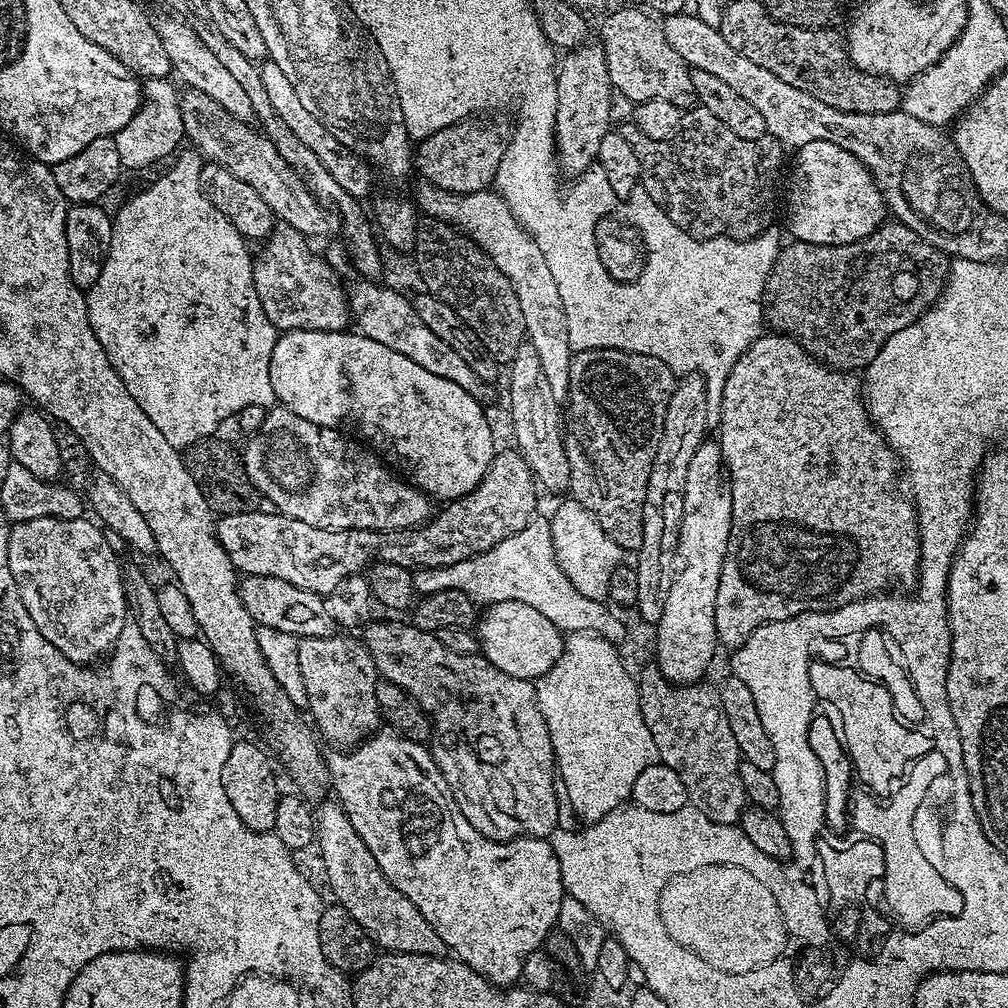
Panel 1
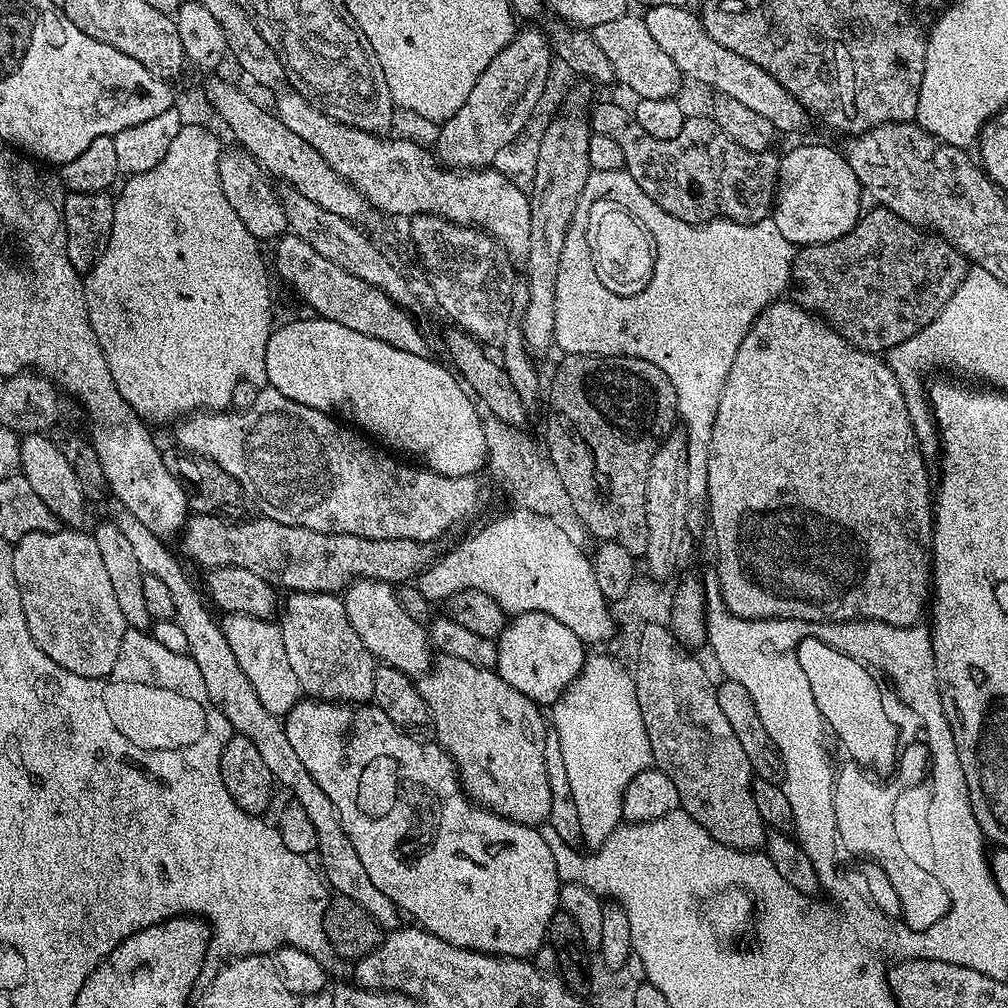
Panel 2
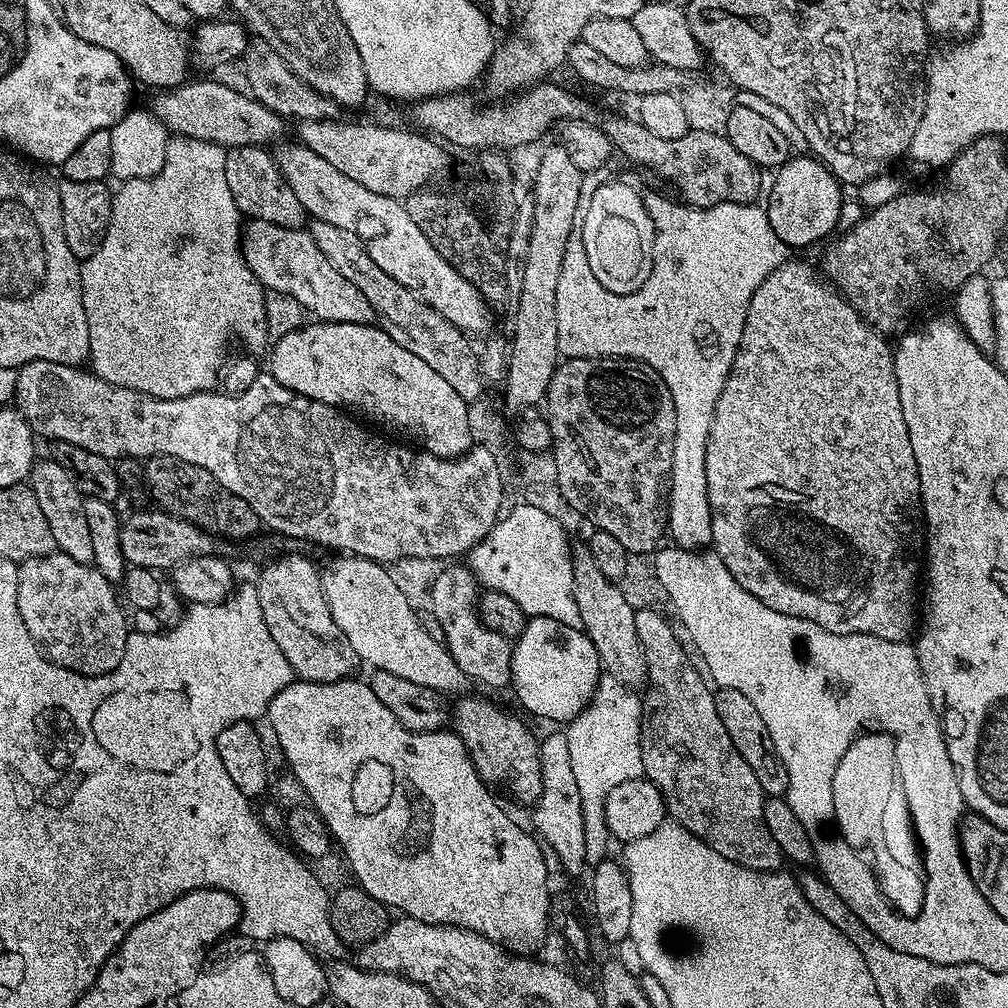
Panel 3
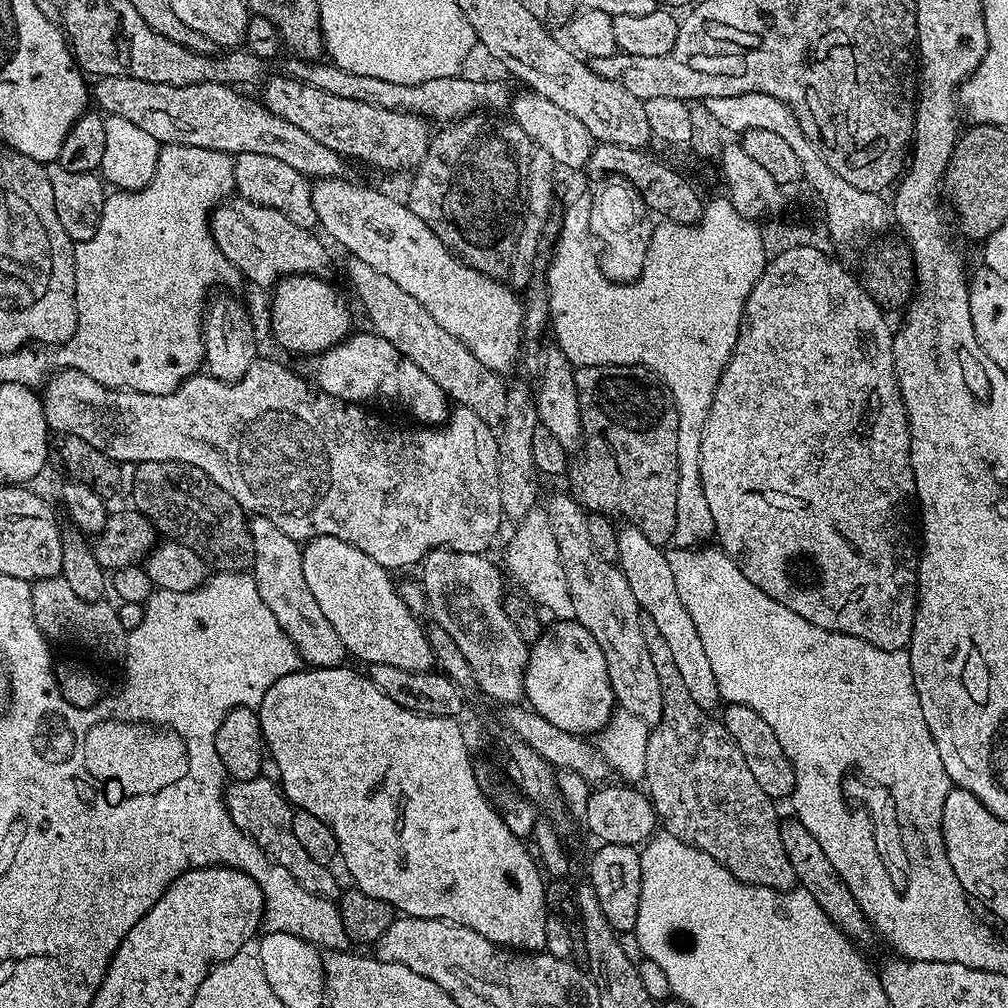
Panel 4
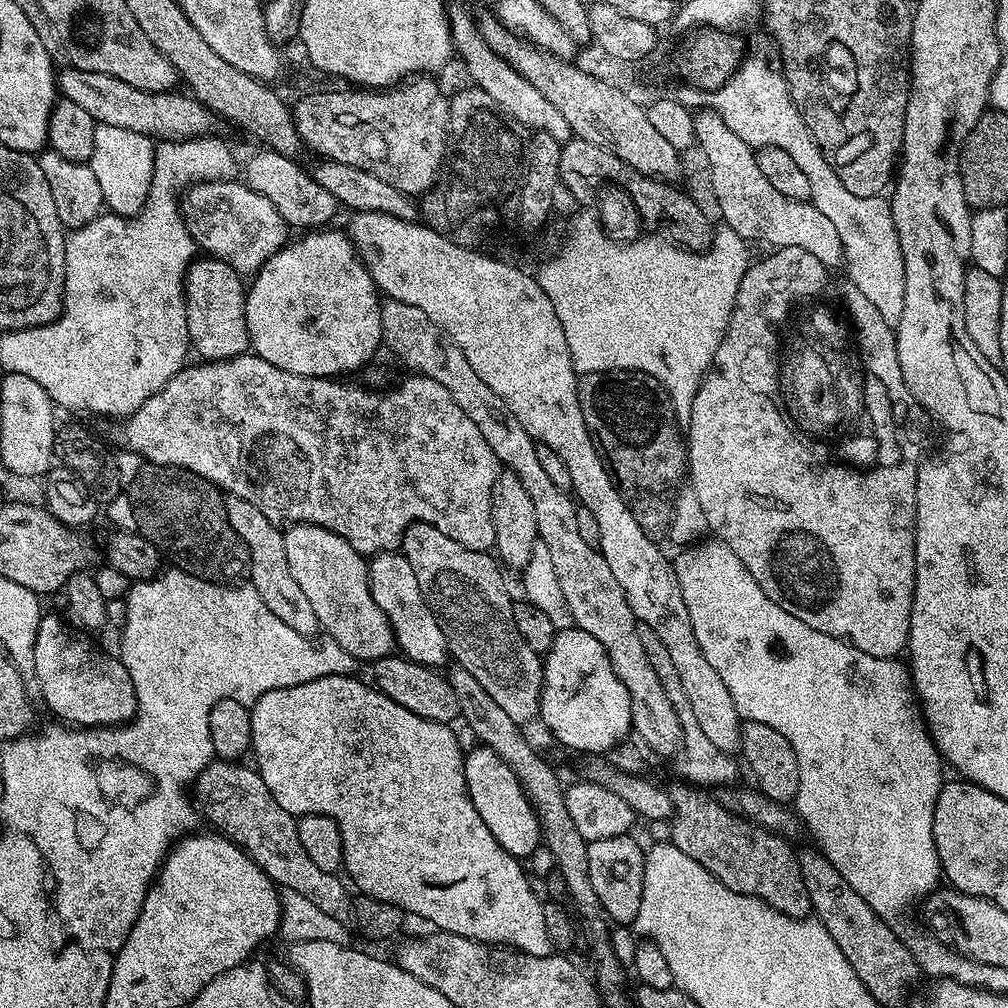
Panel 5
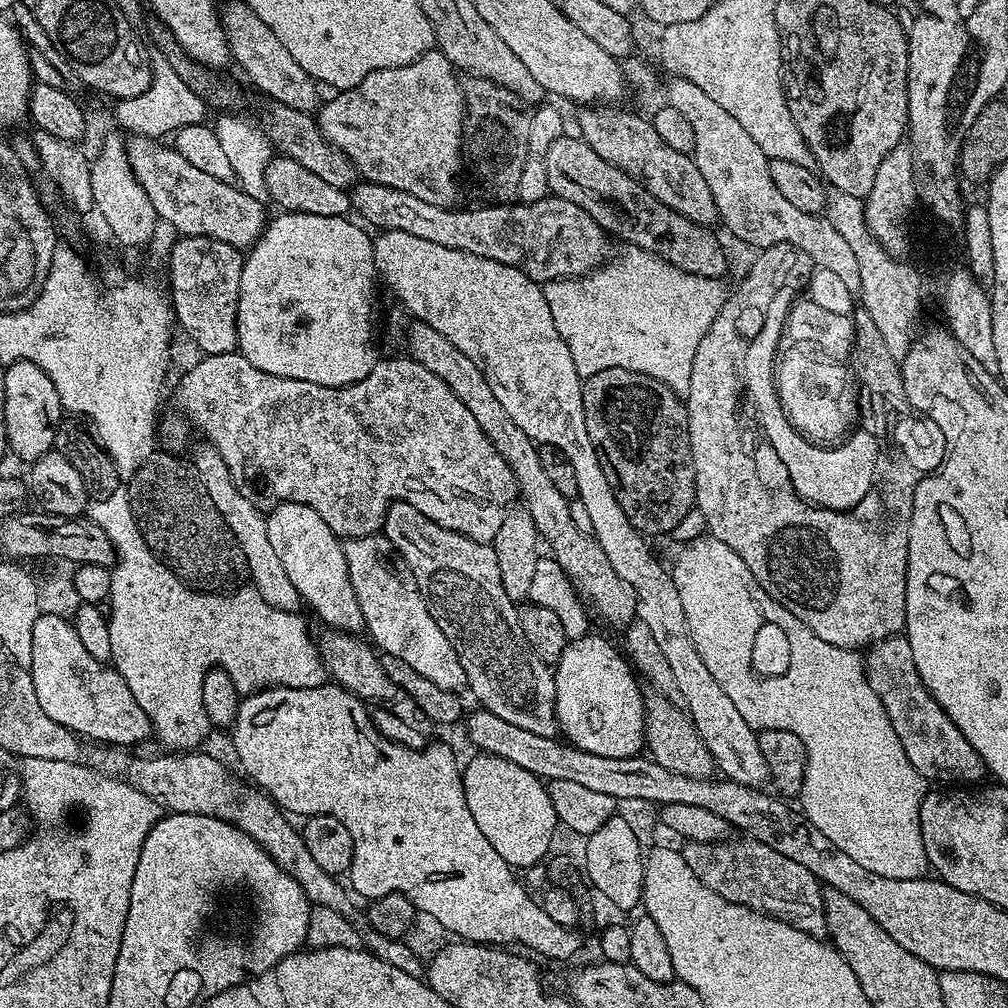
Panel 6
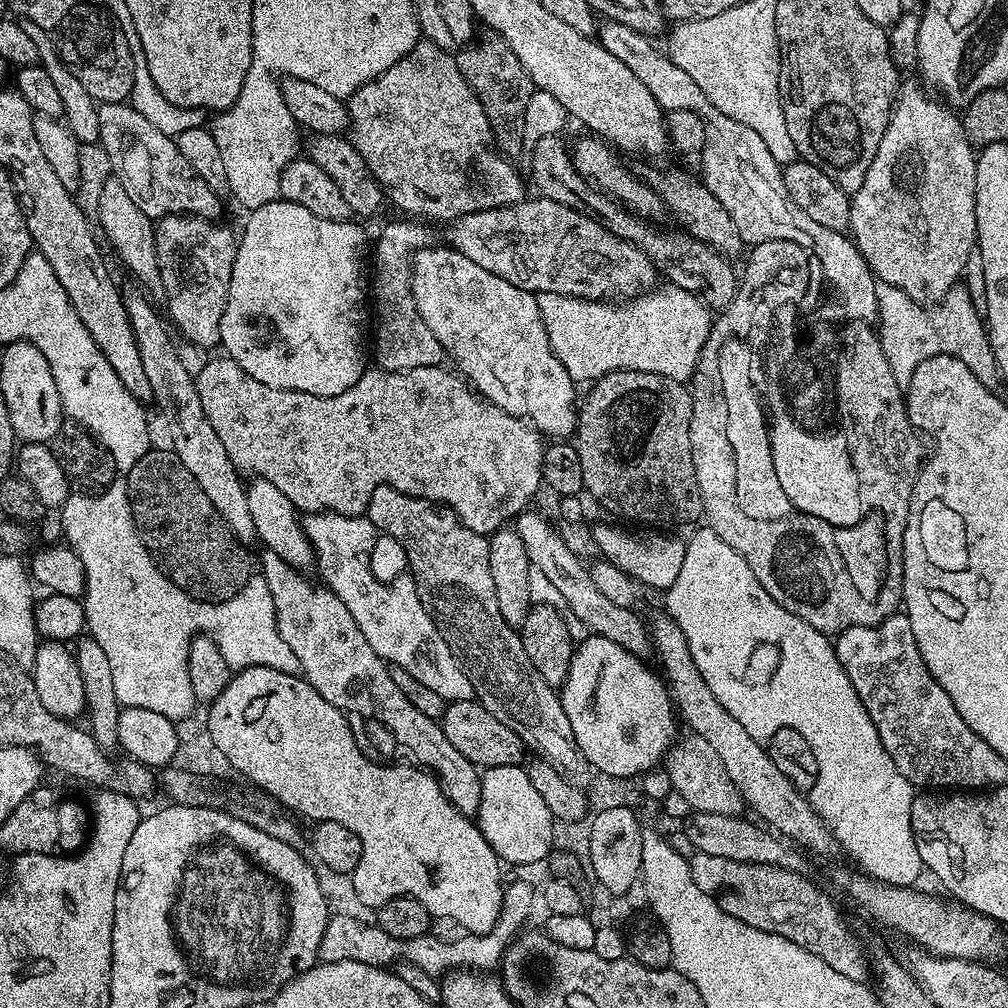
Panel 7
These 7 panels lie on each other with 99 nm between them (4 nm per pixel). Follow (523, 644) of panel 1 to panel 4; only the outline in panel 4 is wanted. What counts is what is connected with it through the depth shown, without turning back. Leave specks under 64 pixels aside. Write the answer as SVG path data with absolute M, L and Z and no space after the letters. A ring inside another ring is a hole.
M553 619L551 623L528 649L524 700L527 707L542 714L542 718L558 726L558 730L591 737L608 725L616 704L610 674L606 670L606 654L602 654L602 646L594 642L594 634L576 619Z

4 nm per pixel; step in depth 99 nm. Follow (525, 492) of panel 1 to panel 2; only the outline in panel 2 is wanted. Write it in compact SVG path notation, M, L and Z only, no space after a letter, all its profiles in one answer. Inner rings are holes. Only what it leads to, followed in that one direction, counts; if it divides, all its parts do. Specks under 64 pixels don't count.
M210 514L189 515L179 537L180 544L184 547L183 555L188 555L194 563L201 564L204 570L242 566L242 570L251 570L253 574L258 574L258 578L266 578L266 582L280 590L288 588L292 592L333 594L343 593L353 580L381 580L393 586L404 586L415 581L421 572L425 572L438 559L435 543L423 544L410 538L362 538L354 534L306 530L302 526L286 526L286 522L274 522L266 515L261 515L260 520L248 519Z

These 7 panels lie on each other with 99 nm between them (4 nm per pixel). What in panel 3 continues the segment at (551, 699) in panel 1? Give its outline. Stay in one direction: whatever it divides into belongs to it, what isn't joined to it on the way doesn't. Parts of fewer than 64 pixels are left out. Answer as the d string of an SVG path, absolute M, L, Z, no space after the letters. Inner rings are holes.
M601 675L592 700L573 720L567 721L566 733L571 769L578 782L582 800L583 837L586 838L585 862L588 866L602 863L609 855L608 844L613 843L606 826L606 798L614 786L639 780L644 776L642 746L640 745L640 709L642 700L631 687L618 678Z

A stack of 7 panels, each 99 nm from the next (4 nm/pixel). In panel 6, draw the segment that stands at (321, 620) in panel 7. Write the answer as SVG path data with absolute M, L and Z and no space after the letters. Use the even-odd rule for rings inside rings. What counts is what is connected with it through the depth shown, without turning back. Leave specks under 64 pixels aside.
M324 630L324 633L318 636L320 657L324 660L329 677L341 688L353 692L358 699L369 705L385 704L406 727L413 728L416 732L433 731L432 721L426 718L426 714L422 714L422 710L418 710L414 698L410 698L410 694L406 694L406 690L394 686L394 682L390 682L390 678L386 678L380 665L377 649L367 639L364 641L359 640L360 638L359 635L350 632L335 630Z

